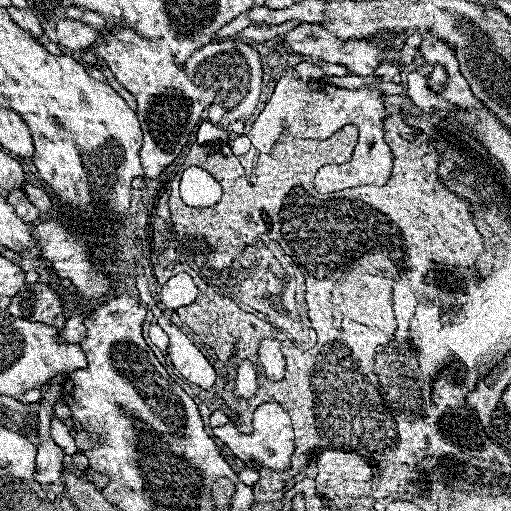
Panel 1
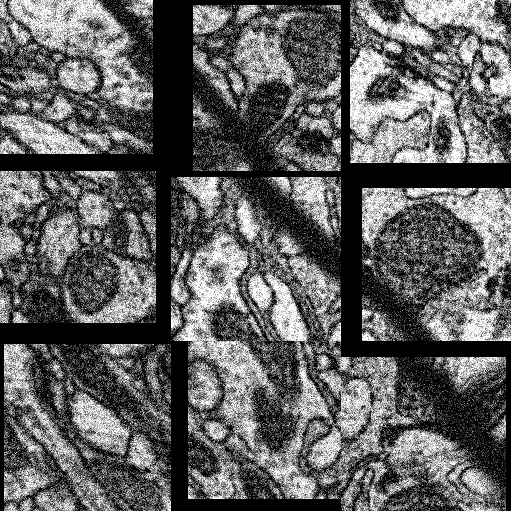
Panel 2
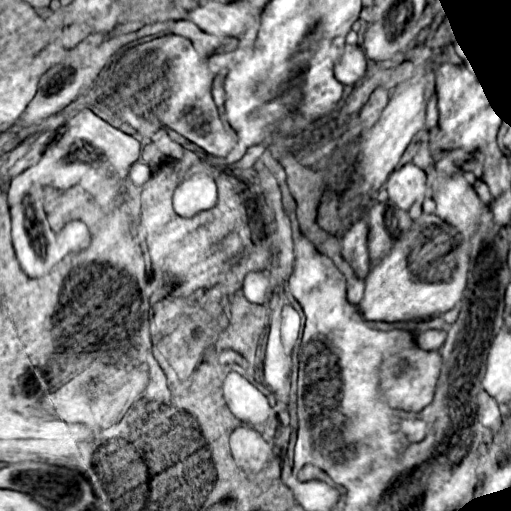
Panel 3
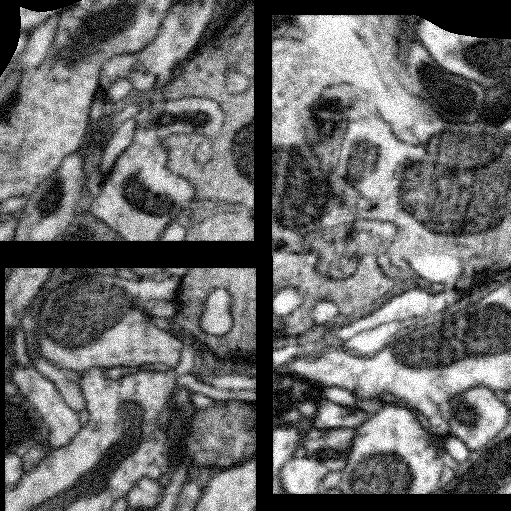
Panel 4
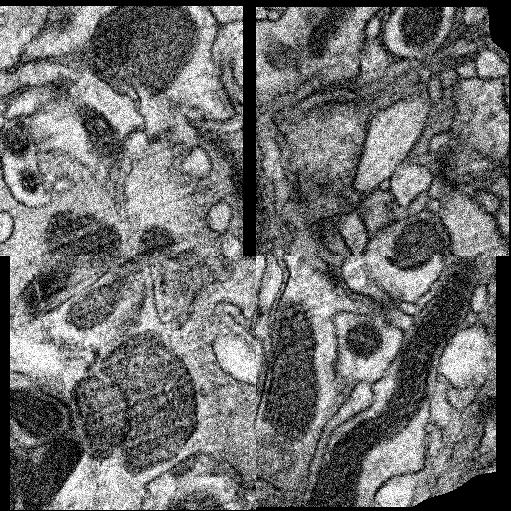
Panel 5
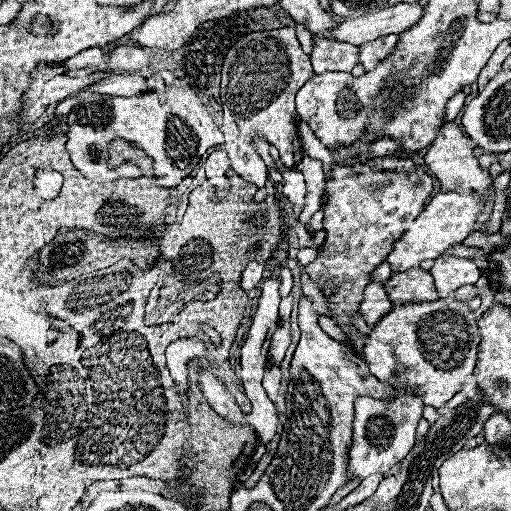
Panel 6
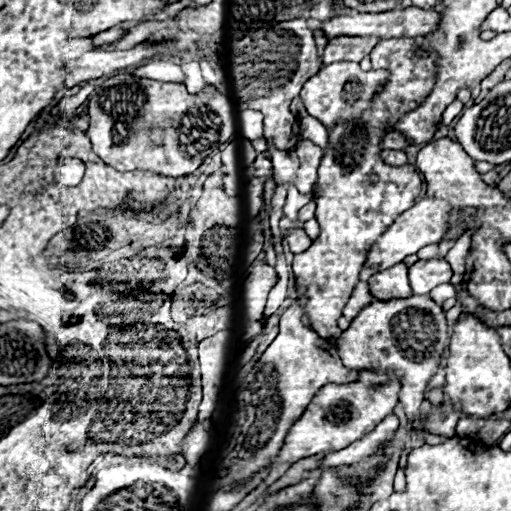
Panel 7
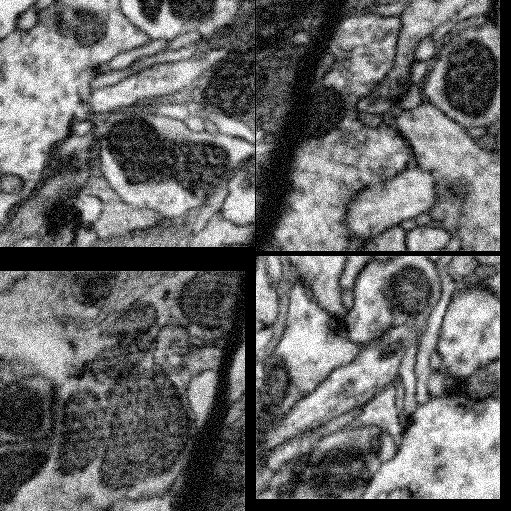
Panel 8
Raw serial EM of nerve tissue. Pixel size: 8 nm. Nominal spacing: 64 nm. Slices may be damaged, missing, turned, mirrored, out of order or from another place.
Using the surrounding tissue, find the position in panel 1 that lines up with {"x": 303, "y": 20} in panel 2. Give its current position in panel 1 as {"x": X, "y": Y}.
{"x": 208, "y": 55}

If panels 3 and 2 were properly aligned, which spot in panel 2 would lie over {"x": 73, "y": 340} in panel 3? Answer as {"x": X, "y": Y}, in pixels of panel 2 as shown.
{"x": 453, "y": 263}

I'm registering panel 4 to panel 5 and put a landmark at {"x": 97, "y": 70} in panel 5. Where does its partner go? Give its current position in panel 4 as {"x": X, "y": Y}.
{"x": 99, "y": 222}

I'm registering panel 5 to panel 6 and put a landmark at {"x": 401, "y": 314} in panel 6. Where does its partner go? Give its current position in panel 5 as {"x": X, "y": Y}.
{"x": 377, "y": 238}

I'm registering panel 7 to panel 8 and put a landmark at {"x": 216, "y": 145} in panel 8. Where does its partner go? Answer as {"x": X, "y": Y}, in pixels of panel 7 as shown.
{"x": 212, "y": 112}

